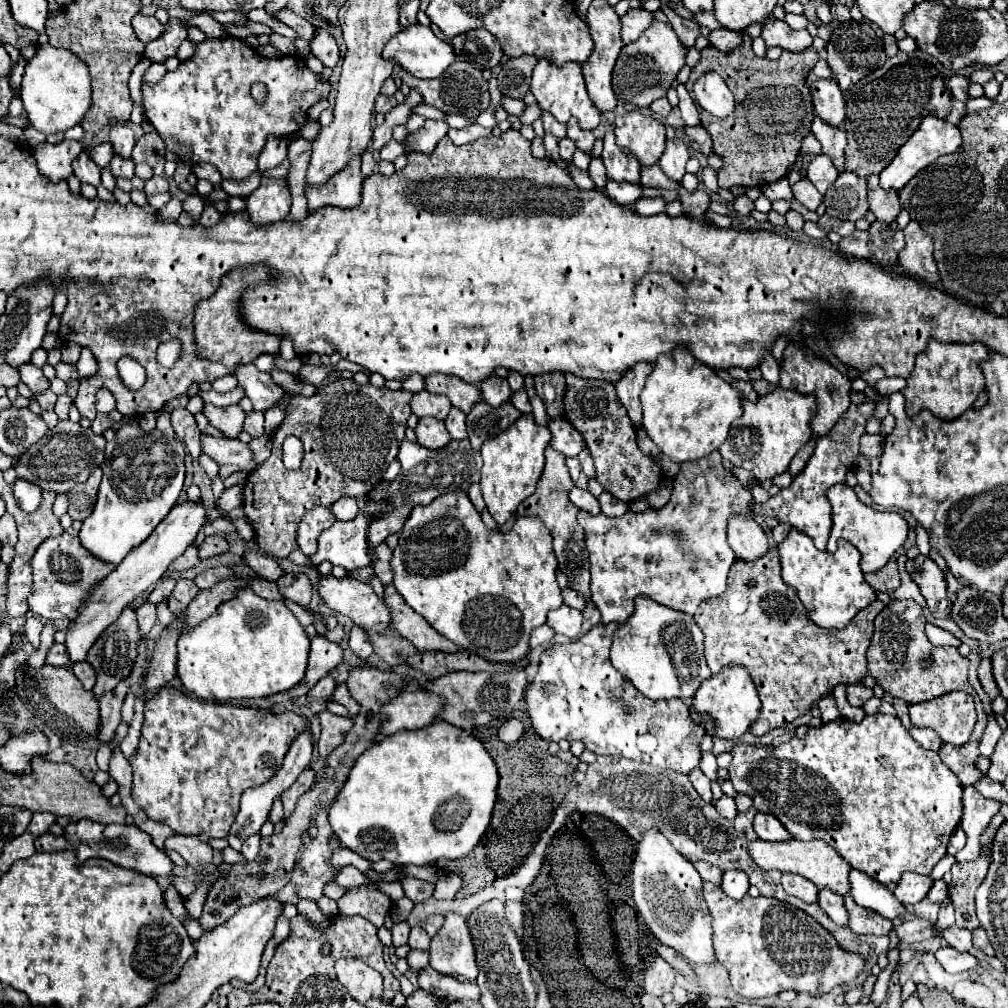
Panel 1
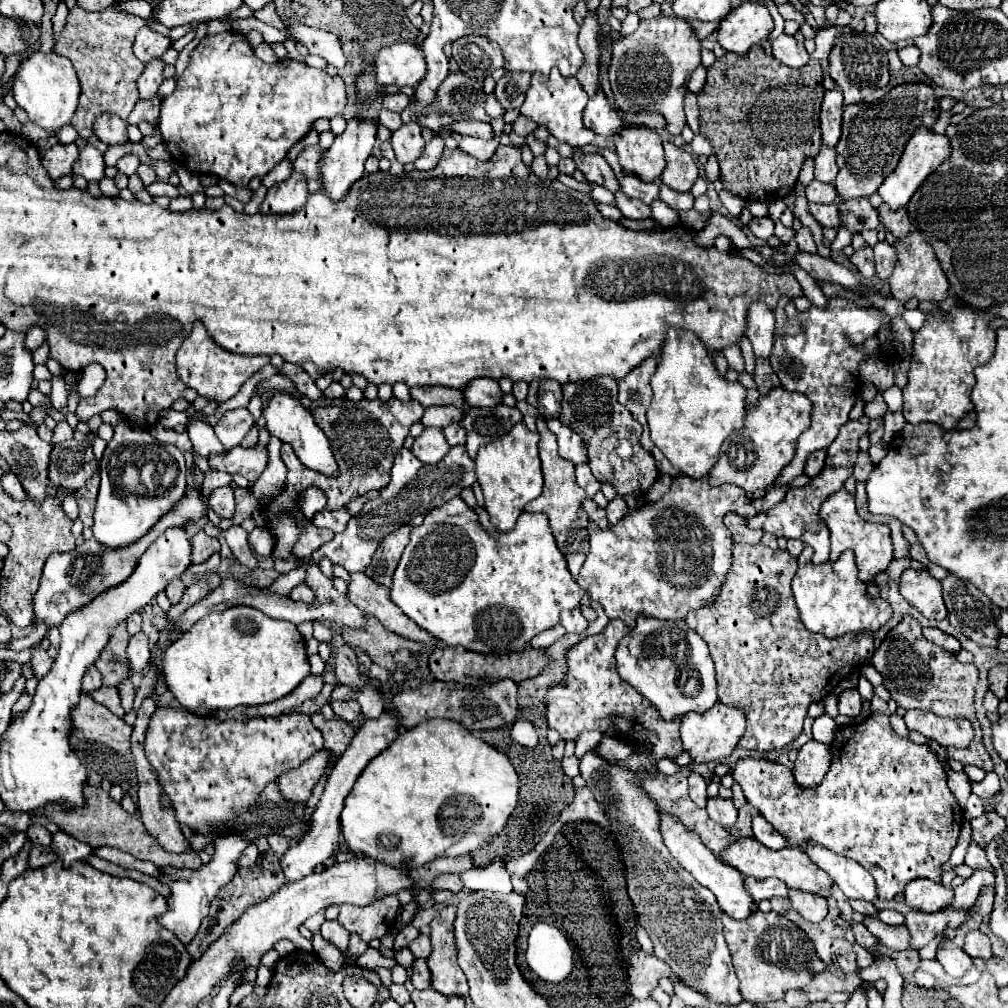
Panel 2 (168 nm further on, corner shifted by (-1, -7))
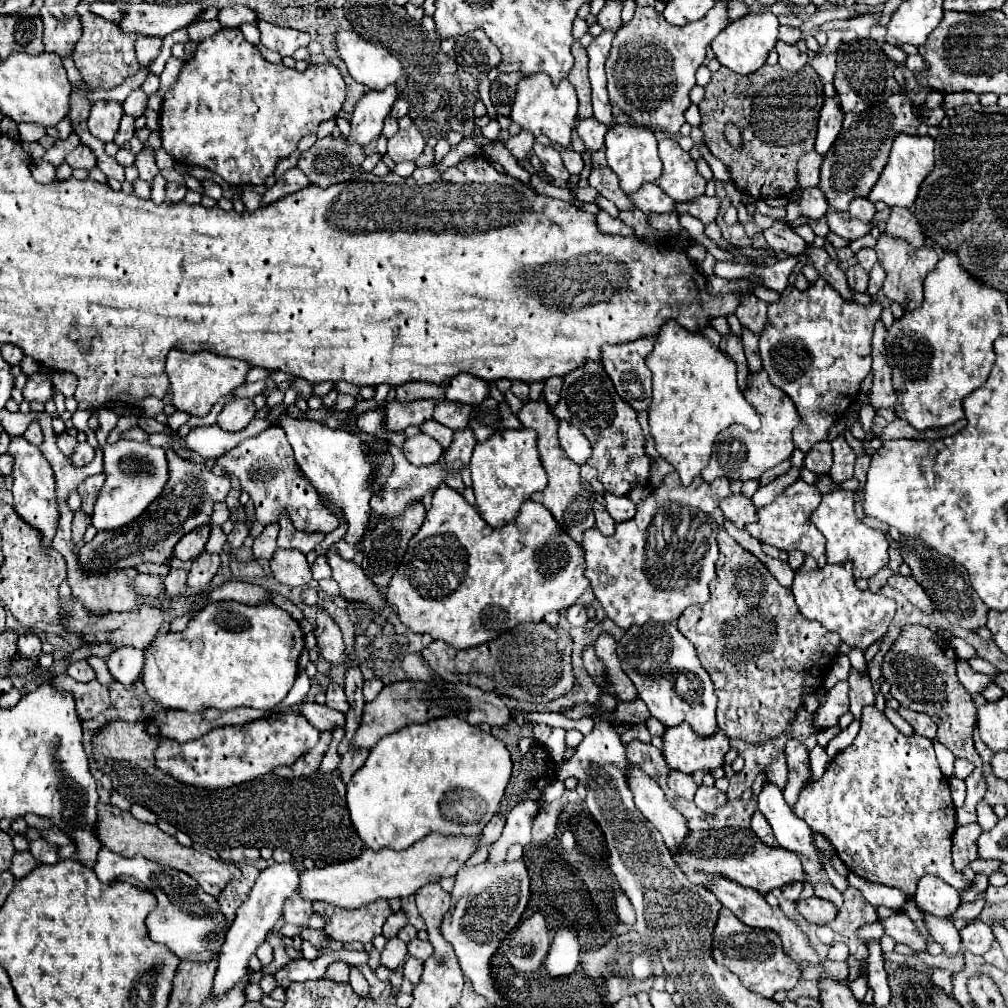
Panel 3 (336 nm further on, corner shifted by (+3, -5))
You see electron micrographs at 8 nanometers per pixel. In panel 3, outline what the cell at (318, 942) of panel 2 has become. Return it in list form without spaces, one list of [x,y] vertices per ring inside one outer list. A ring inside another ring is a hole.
[[[333,962],[327,966],[327,972],[325,972],[325,978],[329,980],[335,980],[335,982],[349,982],[349,966],[347,962]]]

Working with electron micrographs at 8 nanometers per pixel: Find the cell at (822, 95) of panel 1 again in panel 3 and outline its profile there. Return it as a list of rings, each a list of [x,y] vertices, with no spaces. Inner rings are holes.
[[[825,98],[825,104],[821,108],[821,118],[819,118],[819,132],[817,132],[817,140],[815,140],[815,150],[823,156],[833,140],[837,138],[839,130],[843,124],[843,110],[837,104],[835,98]]]

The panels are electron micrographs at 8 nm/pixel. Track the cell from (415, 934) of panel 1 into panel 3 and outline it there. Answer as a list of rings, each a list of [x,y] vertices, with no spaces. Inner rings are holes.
[[[415,938],[415,940],[411,940],[411,942],[407,944],[407,950],[409,950],[409,956],[415,956],[415,958],[419,958],[419,960],[427,960],[427,958],[431,956],[431,952],[433,952],[433,946],[431,946],[431,942],[427,942],[427,940]]]

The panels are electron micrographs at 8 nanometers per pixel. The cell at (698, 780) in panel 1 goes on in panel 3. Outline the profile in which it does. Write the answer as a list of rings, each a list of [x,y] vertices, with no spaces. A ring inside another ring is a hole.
[[[671,770],[667,782],[669,782],[669,788],[675,790],[681,798],[693,800],[693,794],[697,792],[697,784],[695,784],[695,780],[693,780],[691,774],[681,774],[677,770]]]

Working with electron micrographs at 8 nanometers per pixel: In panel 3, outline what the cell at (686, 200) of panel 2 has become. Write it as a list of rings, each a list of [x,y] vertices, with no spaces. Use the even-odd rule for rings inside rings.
[[[701,196],[701,198],[693,198],[693,202],[677,202],[677,210],[687,212],[687,214],[693,214],[697,216],[703,224],[709,224],[715,220],[717,216],[717,210],[719,210],[719,200],[713,196]]]

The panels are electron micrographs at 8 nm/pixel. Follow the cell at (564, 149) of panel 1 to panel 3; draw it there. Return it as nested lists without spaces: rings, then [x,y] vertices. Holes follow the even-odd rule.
[[[535,144],[533,146],[533,152],[539,156],[545,172],[555,178],[555,180],[563,180],[567,182],[569,180],[569,172],[567,168],[563,166],[563,160],[561,160],[561,154],[553,148],[553,146],[543,146],[543,144]]]

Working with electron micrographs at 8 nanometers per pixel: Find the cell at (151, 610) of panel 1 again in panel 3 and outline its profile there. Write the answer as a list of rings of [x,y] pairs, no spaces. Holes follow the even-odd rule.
[[[121,648],[121,650],[115,650],[109,658],[107,658],[107,666],[109,666],[109,672],[113,674],[113,678],[121,684],[133,684],[137,680],[137,676],[141,674],[143,670],[143,650],[137,650],[137,648]]]

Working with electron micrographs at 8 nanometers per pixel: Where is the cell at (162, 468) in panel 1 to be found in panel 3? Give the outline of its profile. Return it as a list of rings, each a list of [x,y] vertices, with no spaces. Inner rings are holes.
[[[121,438],[115,444],[103,446],[103,462],[105,462],[107,480],[95,502],[93,526],[97,530],[117,530],[137,520],[165,488],[169,480],[167,454],[165,454],[165,448],[153,448],[147,442]]]

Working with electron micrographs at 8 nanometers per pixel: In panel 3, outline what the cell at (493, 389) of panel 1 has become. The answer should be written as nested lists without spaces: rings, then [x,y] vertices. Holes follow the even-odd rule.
[[[459,374],[457,378],[451,378],[447,382],[445,396],[451,402],[477,406],[489,396],[489,384],[481,382],[481,378],[473,378],[471,374]]]

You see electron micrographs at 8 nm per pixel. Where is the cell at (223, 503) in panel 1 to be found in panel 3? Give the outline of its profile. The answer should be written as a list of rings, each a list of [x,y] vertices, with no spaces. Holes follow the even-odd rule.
[[[167,448],[169,462],[169,482],[157,500],[149,506],[141,518],[123,526],[121,530],[97,532],[97,536],[83,544],[79,550],[79,566],[85,574],[107,574],[109,570],[137,568],[143,562],[163,564],[173,554],[173,546],[191,530],[209,524],[213,506],[225,502],[231,484],[225,476],[215,476],[205,464],[193,464],[179,458],[171,448]]]

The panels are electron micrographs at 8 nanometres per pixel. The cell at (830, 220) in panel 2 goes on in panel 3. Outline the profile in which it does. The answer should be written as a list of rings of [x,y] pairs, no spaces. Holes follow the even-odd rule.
[[[827,210],[825,212],[827,224],[831,228],[831,232],[835,232],[837,236],[843,236],[847,240],[855,240],[861,238],[865,234],[869,234],[871,224],[869,222],[861,222],[849,216],[849,212],[841,212],[841,210]]]

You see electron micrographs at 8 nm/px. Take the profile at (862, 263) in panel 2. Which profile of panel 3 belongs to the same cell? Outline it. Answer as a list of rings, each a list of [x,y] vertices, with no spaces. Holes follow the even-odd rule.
[[[855,264],[851,268],[847,268],[845,272],[847,280],[849,280],[849,286],[857,292],[865,292],[867,290],[867,282],[869,282],[869,274],[861,268],[861,264]]]

